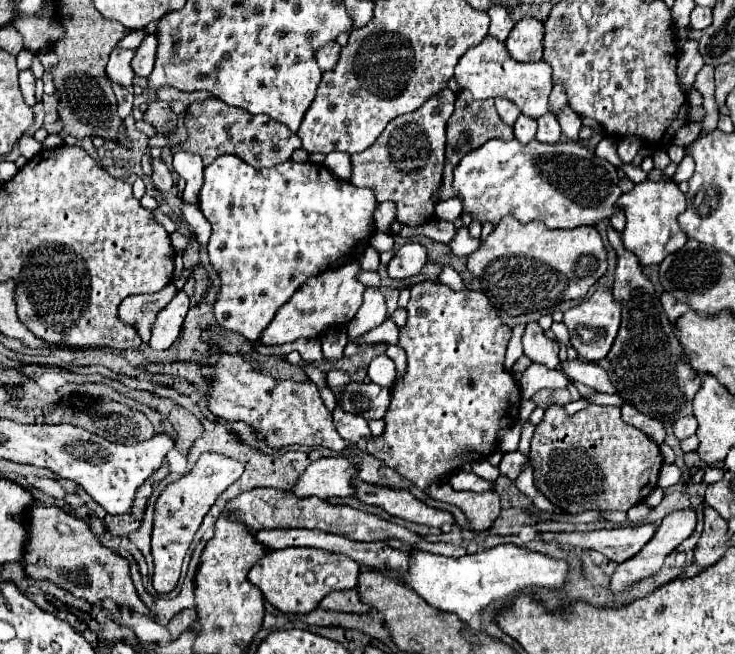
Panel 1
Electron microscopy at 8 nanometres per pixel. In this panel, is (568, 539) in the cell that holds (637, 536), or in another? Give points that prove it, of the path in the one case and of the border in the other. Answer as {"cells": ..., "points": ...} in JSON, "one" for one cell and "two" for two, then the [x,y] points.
{"cells":"one","points":[[603,540]]}

